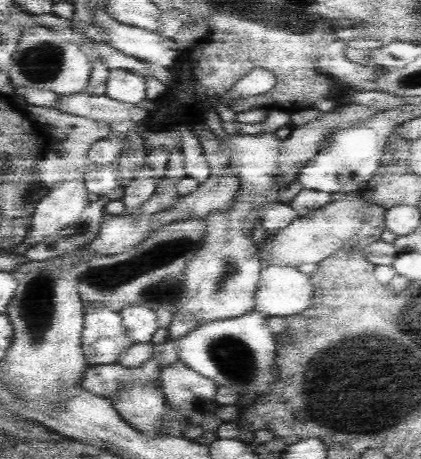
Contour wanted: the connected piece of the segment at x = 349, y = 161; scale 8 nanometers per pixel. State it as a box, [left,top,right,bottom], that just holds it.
[300,124,394,192]

